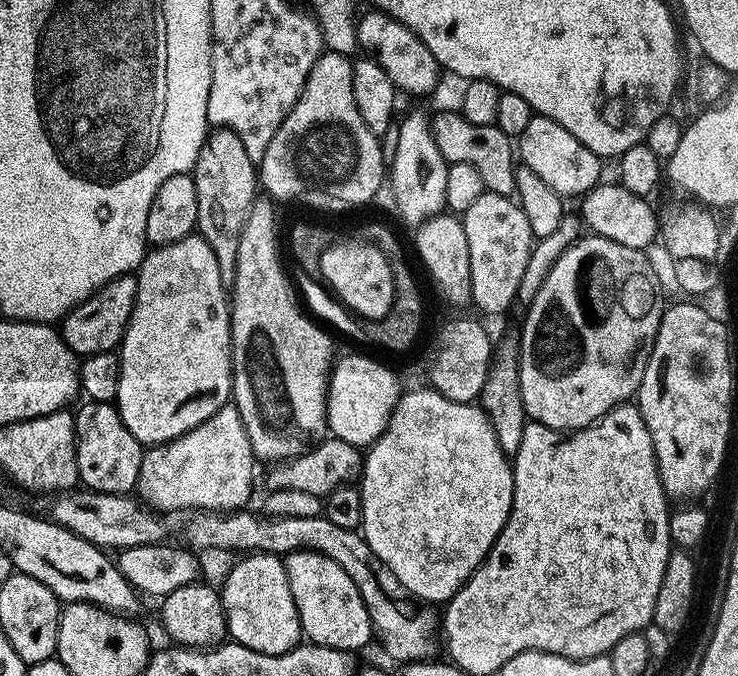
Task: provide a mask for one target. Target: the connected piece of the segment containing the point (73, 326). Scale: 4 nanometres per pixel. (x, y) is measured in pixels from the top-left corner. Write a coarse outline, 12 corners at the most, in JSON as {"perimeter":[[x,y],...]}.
{"perimeter":[[135,275],[102,285],[63,317],[80,358],[119,349]]}

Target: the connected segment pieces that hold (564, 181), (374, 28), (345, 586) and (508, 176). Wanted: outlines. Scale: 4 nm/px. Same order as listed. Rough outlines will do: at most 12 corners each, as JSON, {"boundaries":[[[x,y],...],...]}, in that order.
{"boundaries":[[[533,115],[518,138],[523,167],[550,190],[583,197],[601,157],[566,126]],[[379,10],[355,21],[357,42],[401,93],[422,96],[439,62]],[[320,552],[283,562],[311,643],[364,648],[374,629],[362,594]],[[459,111],[431,117],[449,164],[466,162],[485,189],[516,191],[513,137]]]}

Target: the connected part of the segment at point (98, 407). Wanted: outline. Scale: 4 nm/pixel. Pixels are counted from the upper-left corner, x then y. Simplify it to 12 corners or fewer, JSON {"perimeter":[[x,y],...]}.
{"perimeter":[[115,403],[74,419],[79,483],[119,496],[140,483],[145,449]]}

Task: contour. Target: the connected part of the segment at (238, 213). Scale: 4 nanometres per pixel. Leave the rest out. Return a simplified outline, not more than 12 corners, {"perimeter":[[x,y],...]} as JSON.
{"perimeter":[[228,129],[196,159],[196,228],[235,281],[257,165]]}

